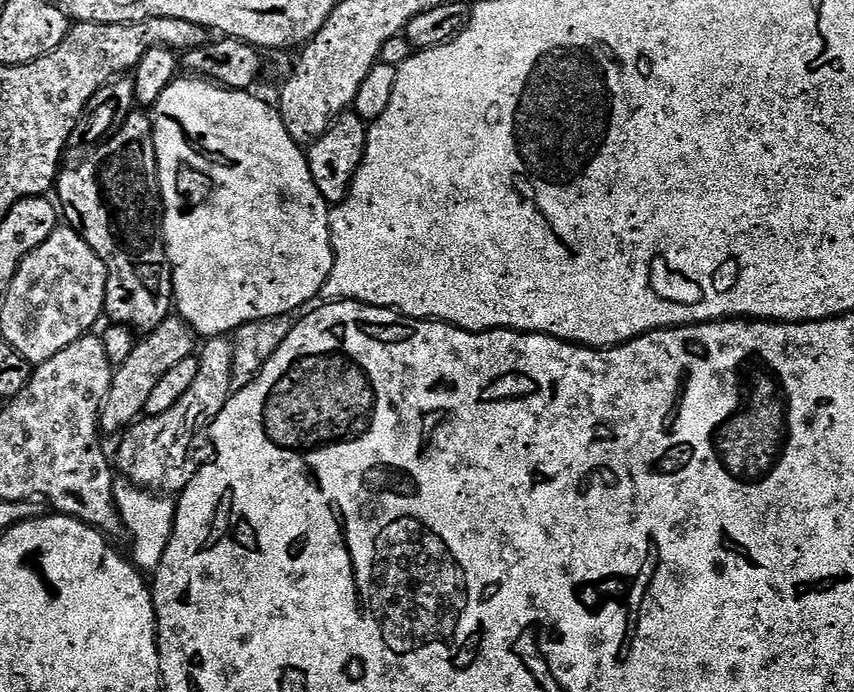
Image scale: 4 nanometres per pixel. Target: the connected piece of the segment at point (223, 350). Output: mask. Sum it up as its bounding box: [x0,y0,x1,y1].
[114,337,233,494]

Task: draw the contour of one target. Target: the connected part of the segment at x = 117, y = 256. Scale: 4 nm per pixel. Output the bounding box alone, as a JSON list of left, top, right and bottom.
[54,111,174,334]

